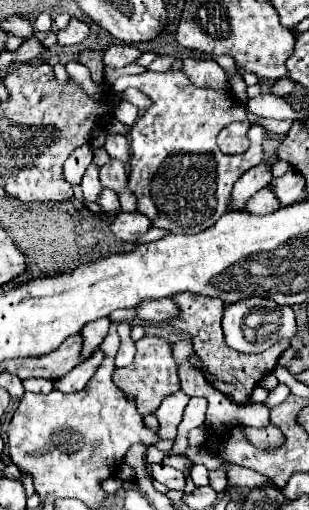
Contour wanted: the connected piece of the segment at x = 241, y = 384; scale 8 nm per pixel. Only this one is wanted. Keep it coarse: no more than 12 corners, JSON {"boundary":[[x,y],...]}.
{"boundary":[[176,294],[176,322],[202,360],[204,378],[234,402],[290,348],[282,338],[262,354],[224,344],[224,302]]}

